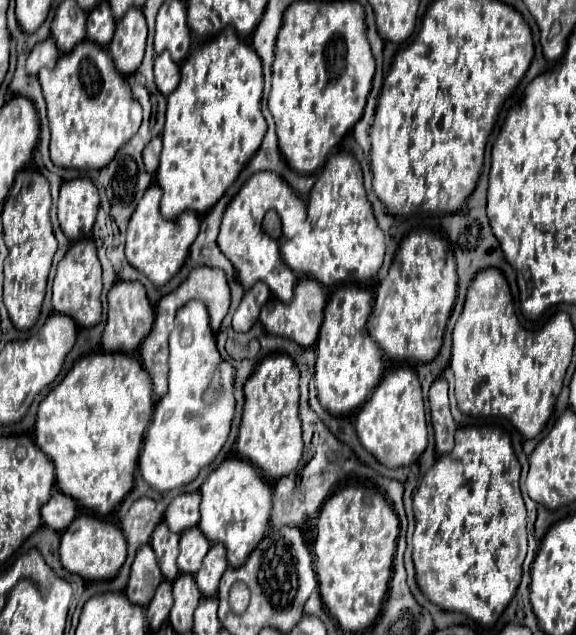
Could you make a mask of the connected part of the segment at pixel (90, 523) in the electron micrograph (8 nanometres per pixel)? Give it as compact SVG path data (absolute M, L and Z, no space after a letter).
M79 515L71 527L61 535L61 549L59 549L59 559L63 569L69 573L81 575L87 581L109 581L115 579L117 573L121 571L123 563L127 557L127 543L123 531L95 515Z

